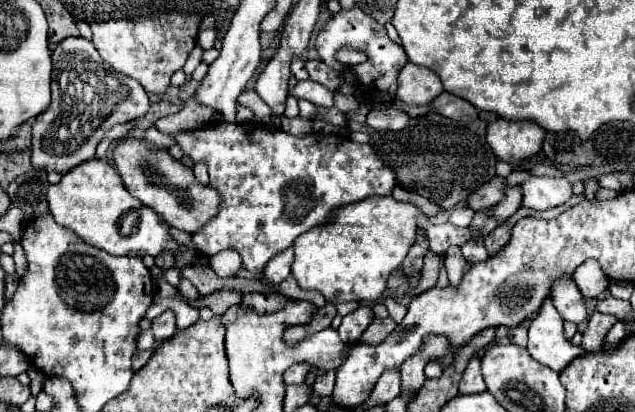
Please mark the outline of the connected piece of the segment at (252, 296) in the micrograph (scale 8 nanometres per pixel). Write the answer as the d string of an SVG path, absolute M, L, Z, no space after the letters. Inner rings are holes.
M246 293L242 303L244 305L254 305L254 309L260 311L260 313L272 313L272 311L278 311L284 305L284 303L266 303L264 293Z

